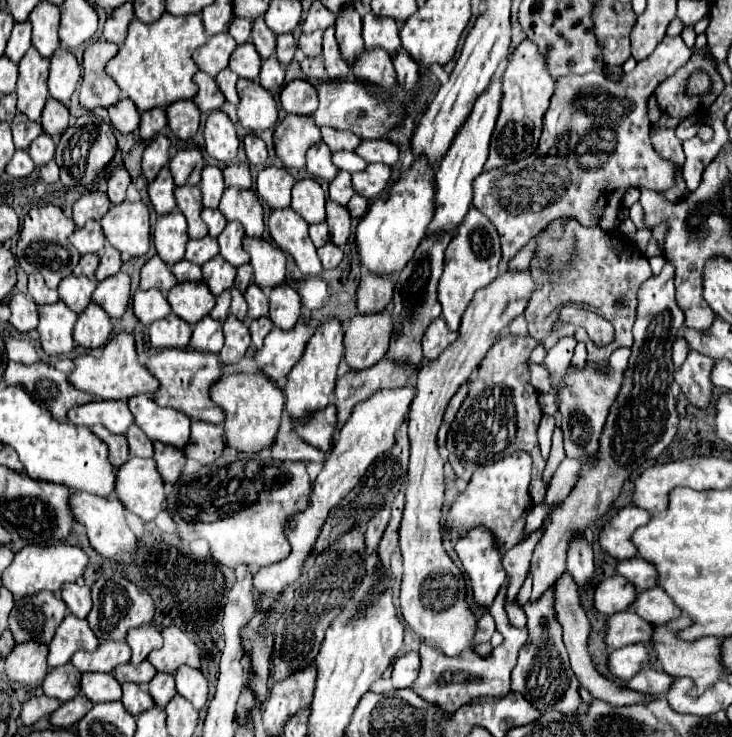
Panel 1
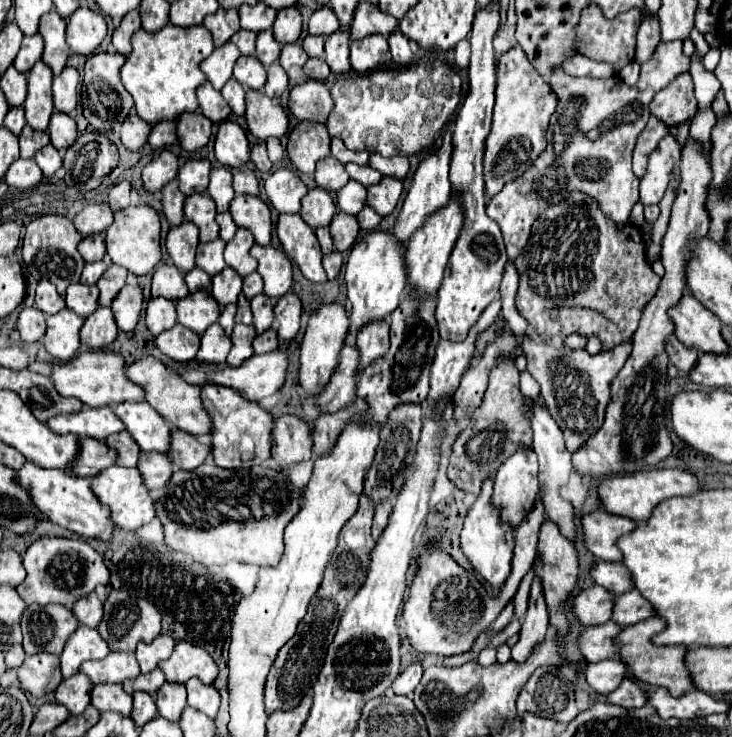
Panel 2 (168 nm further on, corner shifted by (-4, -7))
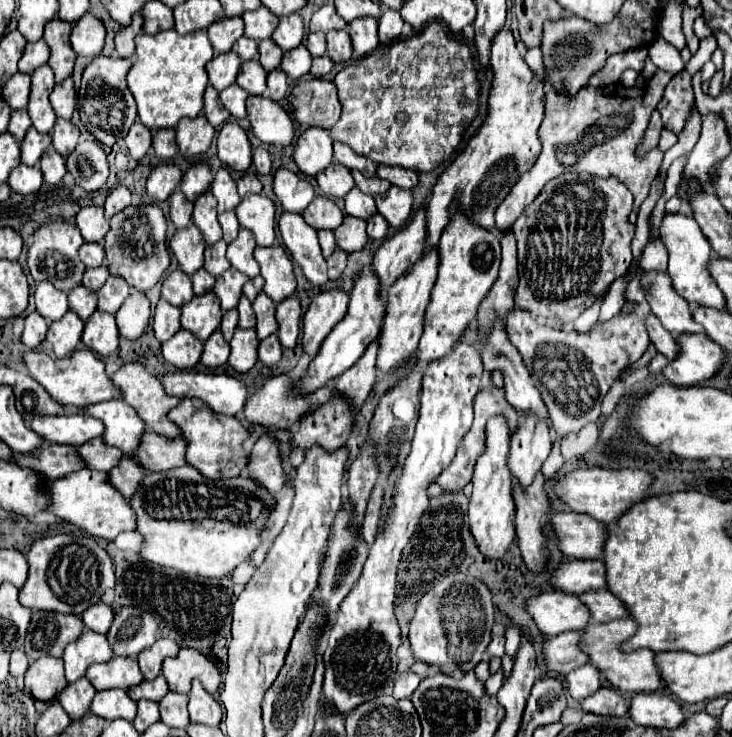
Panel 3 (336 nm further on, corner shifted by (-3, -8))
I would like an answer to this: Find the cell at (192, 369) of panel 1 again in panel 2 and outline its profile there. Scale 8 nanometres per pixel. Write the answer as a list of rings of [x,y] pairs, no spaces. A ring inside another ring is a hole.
[[[141,357],[137,359],[135,363],[131,363],[127,367],[127,377],[143,387],[145,391],[145,401],[155,409],[159,411],[159,415],[163,419],[167,419],[173,427],[181,429],[181,431],[187,431],[199,439],[207,437],[211,433],[211,421],[207,419],[207,411],[203,411],[203,405],[199,403],[199,391],[201,387],[199,385],[189,385],[187,381],[183,381],[177,373],[169,371],[159,359],[155,357]]]

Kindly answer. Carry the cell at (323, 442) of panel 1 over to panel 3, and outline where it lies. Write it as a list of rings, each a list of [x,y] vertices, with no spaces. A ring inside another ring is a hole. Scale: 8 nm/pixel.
[[[268,434],[260,436],[250,452],[250,478],[264,486],[272,496],[278,494],[286,484],[278,442],[274,442]]]

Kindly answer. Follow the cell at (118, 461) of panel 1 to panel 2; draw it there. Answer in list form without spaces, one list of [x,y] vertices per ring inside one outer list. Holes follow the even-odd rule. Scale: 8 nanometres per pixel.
[[[83,437],[79,439],[79,453],[69,469],[77,477],[91,477],[109,465],[115,465],[115,451],[103,447],[103,441]]]

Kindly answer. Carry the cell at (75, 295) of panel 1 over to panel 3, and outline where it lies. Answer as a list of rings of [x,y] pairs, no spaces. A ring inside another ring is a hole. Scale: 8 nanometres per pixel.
[[[78,286],[68,292],[68,304],[70,310],[76,312],[82,320],[88,320],[96,310],[96,292],[86,286]]]

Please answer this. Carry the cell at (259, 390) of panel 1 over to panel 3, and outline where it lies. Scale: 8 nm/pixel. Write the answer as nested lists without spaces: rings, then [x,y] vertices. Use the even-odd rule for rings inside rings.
[[[182,400],[174,410],[170,410],[170,418],[182,428],[184,440],[188,440],[188,464],[196,466],[206,478],[228,480],[244,474],[248,454],[242,444],[250,436],[250,428],[242,420],[236,416],[218,416],[218,412],[210,412],[202,400]]]

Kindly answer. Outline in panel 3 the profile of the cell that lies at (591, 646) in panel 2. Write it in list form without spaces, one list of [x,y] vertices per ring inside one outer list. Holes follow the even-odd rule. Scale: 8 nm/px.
[[[578,630],[576,632],[562,632],[544,642],[544,658],[546,668],[558,674],[568,674],[574,668],[588,664],[586,656],[578,652]]]

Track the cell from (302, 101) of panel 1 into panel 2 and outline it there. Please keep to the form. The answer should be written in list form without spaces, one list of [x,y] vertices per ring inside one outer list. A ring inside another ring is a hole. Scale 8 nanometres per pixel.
[[[307,81],[303,85],[293,87],[289,95],[289,111],[299,121],[325,123],[329,113],[333,111],[329,85],[323,81]]]

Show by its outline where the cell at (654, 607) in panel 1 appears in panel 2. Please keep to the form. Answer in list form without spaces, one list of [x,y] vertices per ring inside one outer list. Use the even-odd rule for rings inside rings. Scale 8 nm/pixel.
[[[635,589],[621,593],[621,595],[613,595],[611,621],[615,621],[617,625],[625,627],[625,625],[649,619],[653,615],[655,615],[655,611],[651,611],[651,607],[647,607],[647,601]]]

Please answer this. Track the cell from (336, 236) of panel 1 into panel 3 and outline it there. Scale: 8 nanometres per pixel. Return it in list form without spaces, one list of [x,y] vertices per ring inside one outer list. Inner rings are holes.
[[[344,216],[342,224],[334,230],[336,236],[336,244],[340,250],[344,252],[356,252],[362,250],[364,244],[368,242],[366,236],[366,222],[362,218],[354,218],[354,216]]]

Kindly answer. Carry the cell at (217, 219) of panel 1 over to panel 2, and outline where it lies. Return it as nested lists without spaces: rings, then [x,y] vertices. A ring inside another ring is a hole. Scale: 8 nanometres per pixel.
[[[219,213],[219,215],[217,215],[217,223],[219,223],[219,227],[221,227],[221,231],[219,231],[221,239],[223,239],[223,241],[231,241],[233,235],[235,235],[235,231],[237,231],[237,225],[235,225],[231,213]]]

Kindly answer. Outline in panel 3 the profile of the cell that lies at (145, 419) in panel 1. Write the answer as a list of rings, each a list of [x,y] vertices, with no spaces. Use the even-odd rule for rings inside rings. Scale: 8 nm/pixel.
[[[122,398],[86,406],[82,412],[96,416],[104,422],[106,444],[120,448],[124,454],[130,454],[134,452],[134,448],[138,448],[138,440],[142,440],[146,424],[142,424],[138,412],[134,412],[134,408],[130,408],[130,404],[126,404]]]

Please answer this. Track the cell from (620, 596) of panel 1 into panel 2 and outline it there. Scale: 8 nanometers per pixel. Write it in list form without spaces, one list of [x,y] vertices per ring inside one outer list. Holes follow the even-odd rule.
[[[589,587],[577,591],[571,597],[571,609],[579,623],[583,625],[599,625],[611,619],[611,593],[603,591],[603,587]]]

